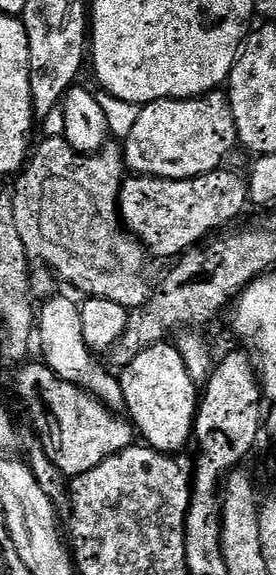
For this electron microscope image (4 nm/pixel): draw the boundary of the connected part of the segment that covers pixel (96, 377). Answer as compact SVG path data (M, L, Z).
M50 298L37 315L37 339L43 342L43 355L47 366L57 372L65 381L84 387L92 395L102 396L103 387L111 383L112 372L98 363L96 356L87 350L85 337L81 333L80 304L71 299Z

